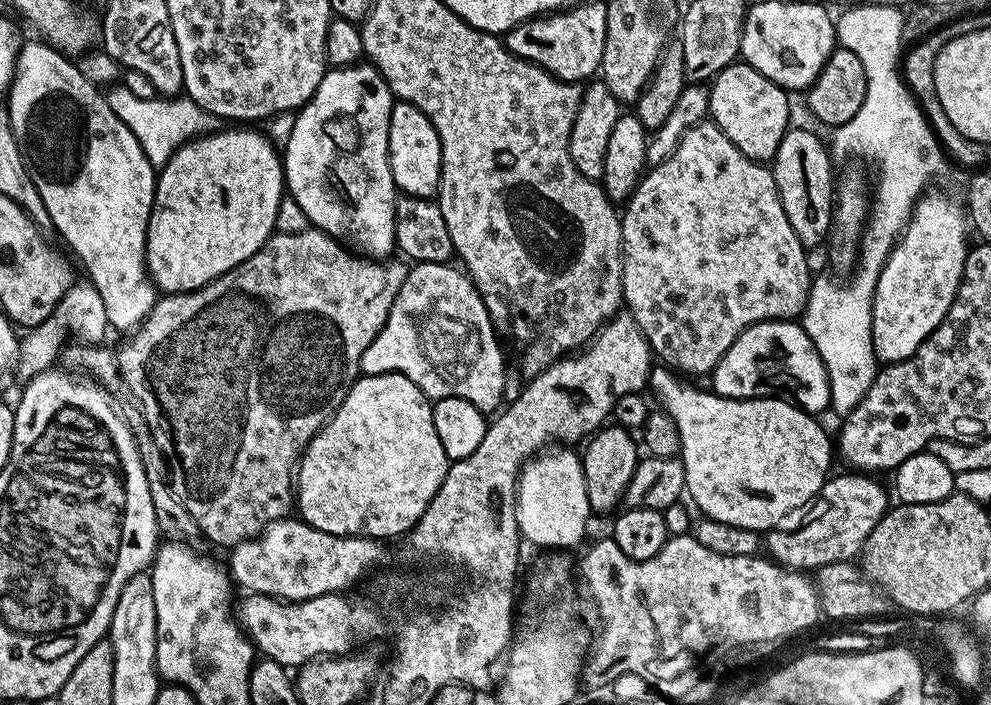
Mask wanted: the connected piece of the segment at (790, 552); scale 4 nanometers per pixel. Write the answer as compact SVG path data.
M868 474L852 475L856 476L833 475L825 480L819 496L803 509L802 514L789 519L786 526L777 526L767 533L767 555L775 563L789 570L815 570L859 557L866 538L870 538L874 526L878 526L888 511L890 501L883 486L876 481L879 479Z

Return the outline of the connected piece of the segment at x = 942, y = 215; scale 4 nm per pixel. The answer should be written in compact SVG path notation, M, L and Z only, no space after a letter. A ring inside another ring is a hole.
M928 194L916 201L912 219L888 255L872 295L872 345L877 361L897 364L899 360L909 360L940 325L942 318L946 318L964 277L964 263L970 247L968 232L970 236L970 220L965 209L961 205L959 208L950 197Z

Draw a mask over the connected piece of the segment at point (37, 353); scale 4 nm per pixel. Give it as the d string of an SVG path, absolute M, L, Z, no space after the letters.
M91 282L73 283L68 293L60 299L58 306L51 316L47 316L41 324L27 333L28 337L20 340L20 359L18 372L24 378L37 376L40 372L49 371L59 361L60 350L69 339L68 332L73 332L73 337L84 342L100 342L104 335L110 332L110 325L106 318L106 306L102 306L102 294Z

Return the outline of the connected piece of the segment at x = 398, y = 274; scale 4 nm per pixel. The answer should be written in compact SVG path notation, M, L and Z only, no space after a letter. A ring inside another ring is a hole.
M311 226L298 234L276 232L268 237L268 241L258 251L250 254L246 262L234 266L206 286L183 294L161 295L150 310L147 320L118 348L116 364L120 367L124 385L138 398L138 406L146 418L146 426L150 426L150 434L154 434L154 442L158 442L158 450L164 455L172 493L182 502L182 506L186 506L186 510L190 510L203 539L225 544L225 549L231 550L237 544L259 536L267 524L283 520L291 513L288 511L293 511L294 473L298 461L304 455L308 443L320 433L322 426L335 414L338 406L342 406L346 394L361 375L362 354L382 330L390 314L390 306L394 306L394 298L398 298L398 290L402 290L402 282L406 282L409 265L403 259L396 259L379 260L357 254L341 244L335 236L327 236L319 228Z

